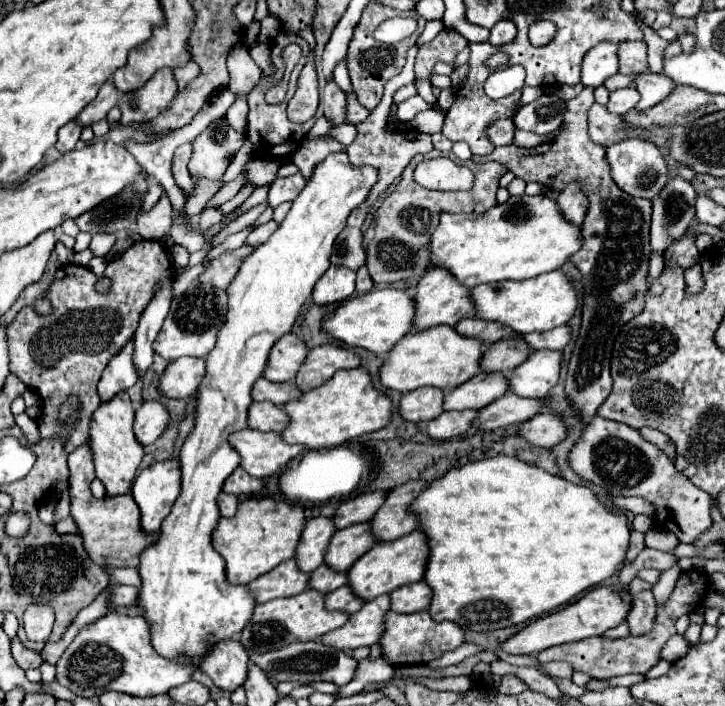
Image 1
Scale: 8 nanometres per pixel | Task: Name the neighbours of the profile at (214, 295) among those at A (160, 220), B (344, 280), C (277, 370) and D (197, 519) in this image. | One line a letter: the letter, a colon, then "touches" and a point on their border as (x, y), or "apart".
A: apart
B: apart
C: apart
D: touches (222, 324)

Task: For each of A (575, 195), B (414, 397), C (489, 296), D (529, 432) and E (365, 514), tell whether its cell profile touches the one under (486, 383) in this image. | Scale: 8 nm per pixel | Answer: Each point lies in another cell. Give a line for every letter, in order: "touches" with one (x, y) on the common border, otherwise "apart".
A: apart
B: touches (442, 401)
C: apart
D: apart
E: apart

